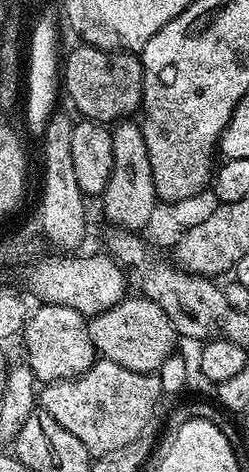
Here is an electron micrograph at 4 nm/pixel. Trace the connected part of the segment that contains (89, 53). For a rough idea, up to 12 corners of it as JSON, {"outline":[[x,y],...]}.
{"outline":[[77,45],[63,59],[76,114],[102,125],[143,103],[136,54]]}

